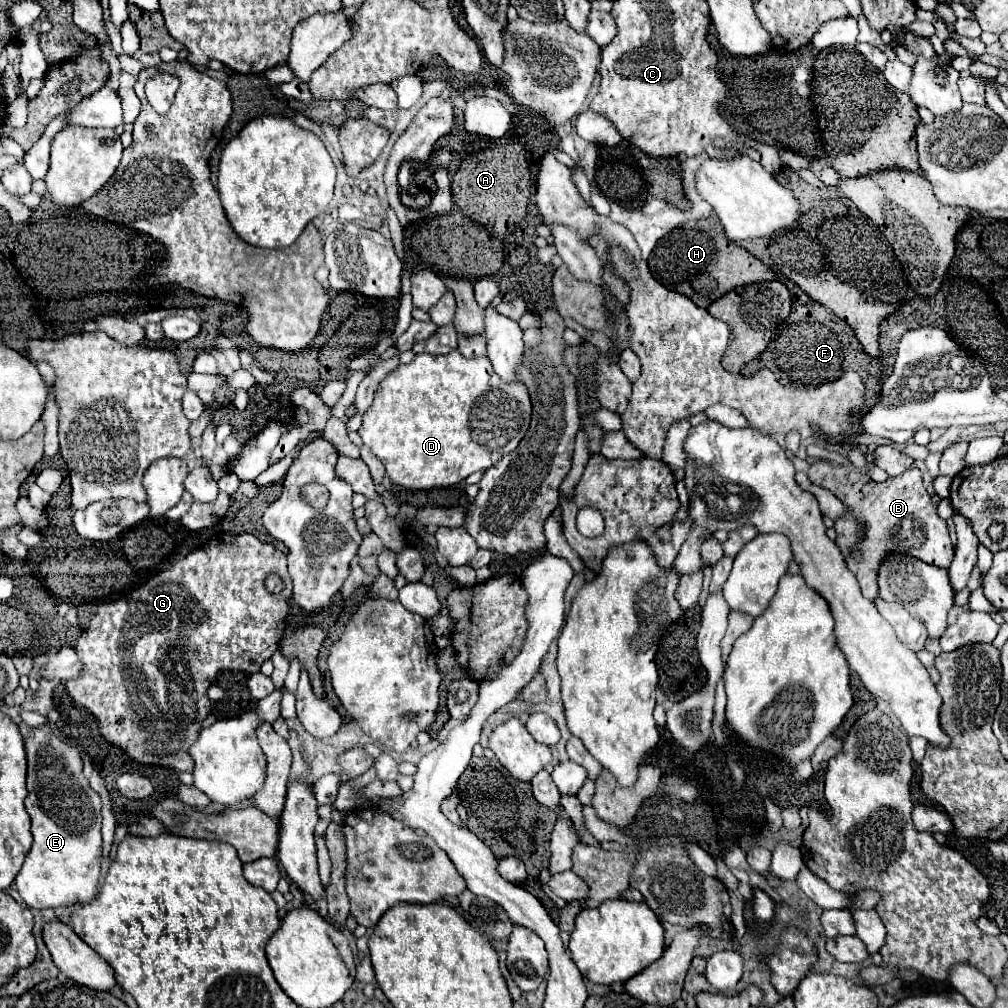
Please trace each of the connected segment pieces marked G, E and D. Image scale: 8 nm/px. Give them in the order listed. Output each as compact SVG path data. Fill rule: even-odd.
M251 534L213 538L209 544L189 552L183 560L167 564L133 594L99 606L75 646L85 668L79 678L67 680L65 688L79 706L87 708L99 720L101 734L109 742L119 744L129 758L139 764L191 772L189 746L199 738L201 724L211 714L213 704L207 696L207 688L213 684L219 670L255 670L247 686L257 700L275 690L271 678L261 674L259 668L277 650L277 640L281 640L285 620L291 612L289 600L291 578L287 558L281 550ZM269 572L279 572L283 578L285 588L281 594L269 594L265 590L263 580Z
M33 730L31 734L25 736L25 750L27 750L27 790L29 790L29 796L25 798L25 810L31 816L33 846L23 862L21 872L15 878L17 892L29 908L37 910L59 908L77 902L87 904L97 894L97 880L101 870L101 800L89 788L89 782L81 772L83 764L77 750L69 748L53 732Z
M459 350L447 356L419 354L411 364L399 364L377 386L373 404L363 414L359 436L383 462L393 484L403 488L441 488L465 480L473 472L489 470L503 454L515 450L531 422L531 398L523 382L505 384L495 374L487 356L465 358Z

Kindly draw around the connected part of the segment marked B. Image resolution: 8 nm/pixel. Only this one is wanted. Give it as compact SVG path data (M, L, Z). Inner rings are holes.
M815 462L815 464L811 464L807 476L813 484L831 490L841 502L845 502L849 506L849 514L834 522L835 542L839 544L839 548L841 548L841 552L843 552L843 556L849 564L849 570L855 574L865 598L875 600L875 596L877 596L877 568L879 568L881 558L885 556L885 550L893 550L893 552L897 550L897 552L911 554L911 556L915 556L915 558L919 558L927 564L937 566L937 568L947 568L951 564L953 544L951 544L951 538L949 538L949 528L947 528L945 520L941 520L937 516L937 506L931 502L925 486L923 486L919 468L913 466L911 470L905 470L901 476L887 478L887 482L873 482L867 472L861 472L855 466L831 466L827 462ZM858 521L863 521L866 525L865 542L861 542L857 530Z

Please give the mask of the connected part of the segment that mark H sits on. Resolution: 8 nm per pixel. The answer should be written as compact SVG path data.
M701 218L675 228L659 240L647 264L653 276L663 286L685 294L701 308L707 308L711 302L715 302L737 286L775 278L775 272L767 268L761 260L757 260L745 248L727 240L727 236L723 234L723 226L717 218Z

